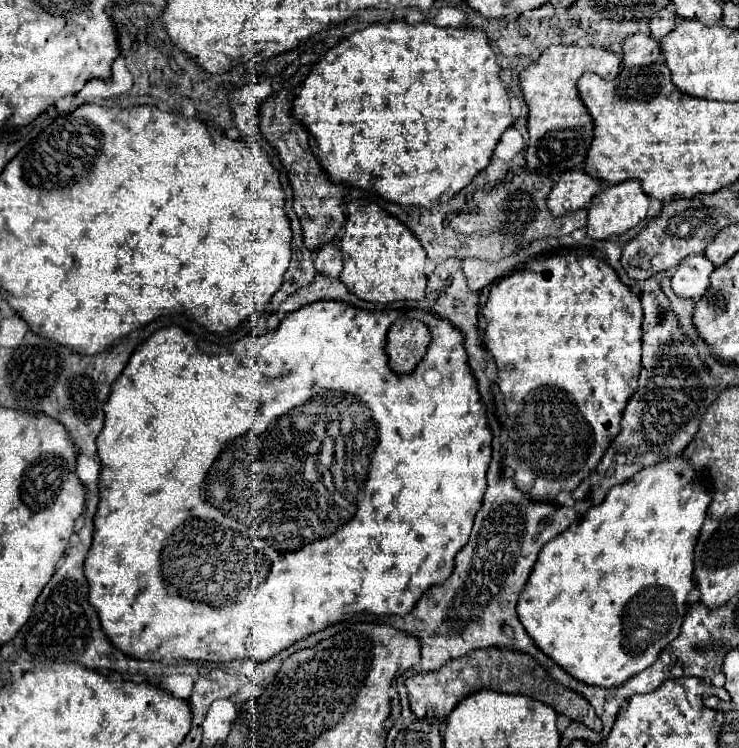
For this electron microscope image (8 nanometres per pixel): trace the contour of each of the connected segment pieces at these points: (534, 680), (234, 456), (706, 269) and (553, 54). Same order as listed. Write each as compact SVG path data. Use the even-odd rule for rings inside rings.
M483 648L469 652L467 656L459 660L451 660L451 664L445 664L439 672L429 672L427 676L415 674L413 678L405 680L407 694L409 694L409 706L417 720L439 720L445 722L447 716L453 712L453 708L467 698L469 694L475 694L477 690L495 690L503 694L525 694L533 700L539 700L547 706L551 706L557 714L569 716L573 722L581 722L587 728L601 732L601 722L595 716L595 710L587 700L581 696L575 696L575 692L567 692L567 688L559 688L555 680L547 676L547 672L529 656L523 656L519 652L511 652L507 648Z
M321 300L321 302L313 302L307 304L291 314L287 314L281 324L277 326L277 330L267 332L263 336L247 335L237 341L237 344L227 346L219 346L219 344L209 344L197 336L191 336L191 333L181 330L177 325L157 330L151 338L147 338L143 344L139 344L133 352L133 356L129 358L129 364L125 366L125 370L121 372L121 376L117 378L117 382L111 388L111 394L107 398L107 402L103 404L103 412L105 412L105 426L99 434L97 440L97 454L101 458L101 478L99 478L99 508L95 514L95 534L93 534L93 544L87 552L85 558L85 578L89 584L89 604L97 610L99 620L101 620L101 628L107 634L109 642L123 652L129 658L135 660L159 660L165 664L171 662L231 662L231 660L251 660L251 662L267 662L269 658L273 658L275 654L279 654L281 650L287 650L289 646L293 646L295 642L307 638L313 632L325 630L337 622L343 622L345 614L355 614L355 612L367 612L367 614L375 614L375 616L405 616L409 614L417 600L423 596L423 592L435 584L445 582L455 566L455 554L467 544L469 534L471 534L471 526L473 526L473 516L477 514L477 510L481 508L481 500L483 500L483 492L487 488L485 482L485 474L487 474L487 464L491 462L491 430L487 426L487 416L485 416L485 406L483 402L479 402L479 392L475 388L475 380L471 380L471 372L467 372L467 354L463 348L463 334L459 330L453 328L453 324L447 324L447 320L439 318L439 316L431 316L429 312L423 312L419 318L429 330L431 330L431 344L427 348L427 356L423 356L423 360L417 364L417 368L411 374L399 376L395 372L391 372L391 368L387 366L387 356L385 356L385 336L389 326L377 326L377 314L373 312L365 312L359 310L347 302L331 302L331 300ZM427 370L437 370L443 378L443 384L439 384L437 388L429 388L425 384L425 372Z
M687 256L679 266L675 276L671 278L671 290L679 298L699 300L709 286L709 274L715 270L715 266L703 256Z
M549 46L539 56L539 60L531 62L525 70L519 72L521 92L529 108L527 116L529 144L523 154L529 172L557 176L557 170L567 172L581 168L591 144L593 124L591 116L587 116L587 108L583 108L579 100L575 84L585 72L593 72L603 80L613 80L619 74L619 68L621 68L621 54L613 54L603 48Z

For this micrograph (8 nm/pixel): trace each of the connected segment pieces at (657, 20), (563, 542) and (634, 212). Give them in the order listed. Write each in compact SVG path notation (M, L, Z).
M663 8L659 12L655 12L649 20L649 30L651 30L651 38L661 40L671 28L675 26L675 16L671 16L671 10Z
M677 456L675 460L663 460L663 464L655 464L655 468L645 468L643 472L637 472L631 480L627 480L627 484L619 484L611 488L607 498L581 518L577 530L575 524L571 524L563 534L549 540L549 544L541 548L533 572L523 592L519 594L519 602L517 602L519 620L525 632L531 636L531 640L537 644L537 648L545 656L549 656L557 666L561 666L569 676L589 686L601 686L601 688L621 686L635 674L649 668L659 658L661 650L679 636L679 628L685 616L685 600L695 586L691 584L691 552L695 548L695 536L699 536L699 528L703 526L707 504L711 504L711 490L707 488L707 484L699 480L699 476L695 476L695 472L691 472L689 460Z
M627 180L617 186L607 186L601 194L593 196L587 208L589 212L587 236L593 240L607 240L613 236L621 236L647 218L647 208L649 208L649 198L643 196L643 190L639 188L639 180Z

